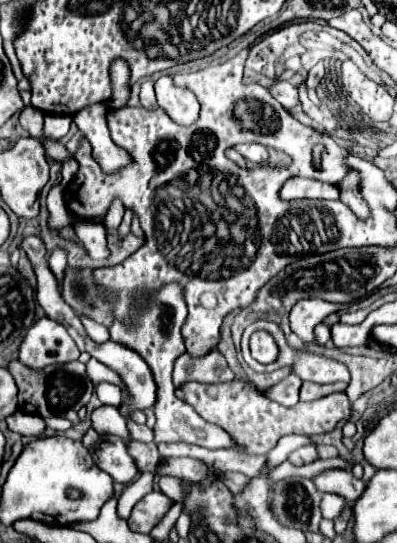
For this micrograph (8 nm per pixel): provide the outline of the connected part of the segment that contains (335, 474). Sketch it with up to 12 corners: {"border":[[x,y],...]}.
{"border":[[331,468],[313,478],[319,492],[353,504],[365,488],[349,470]]}

